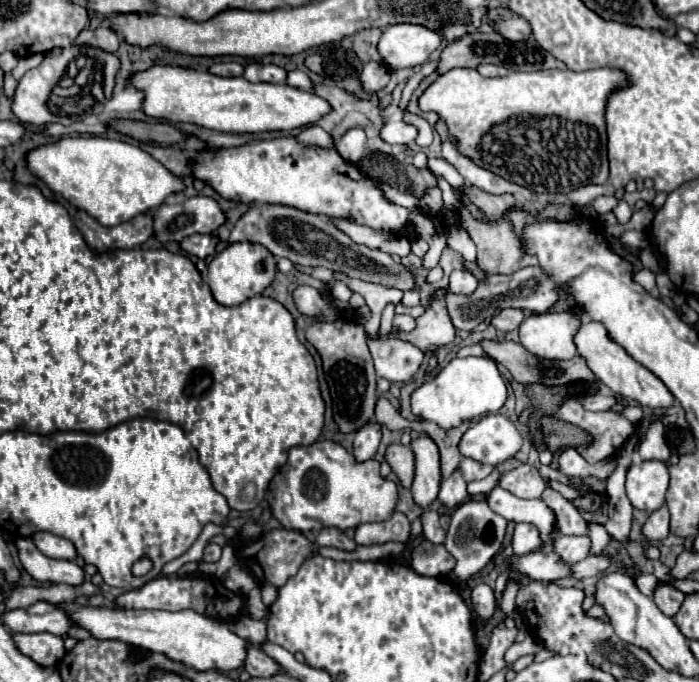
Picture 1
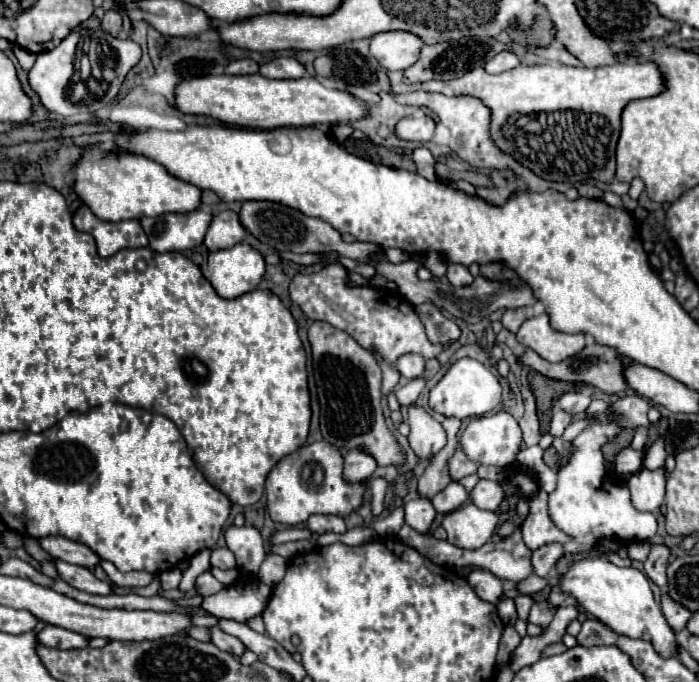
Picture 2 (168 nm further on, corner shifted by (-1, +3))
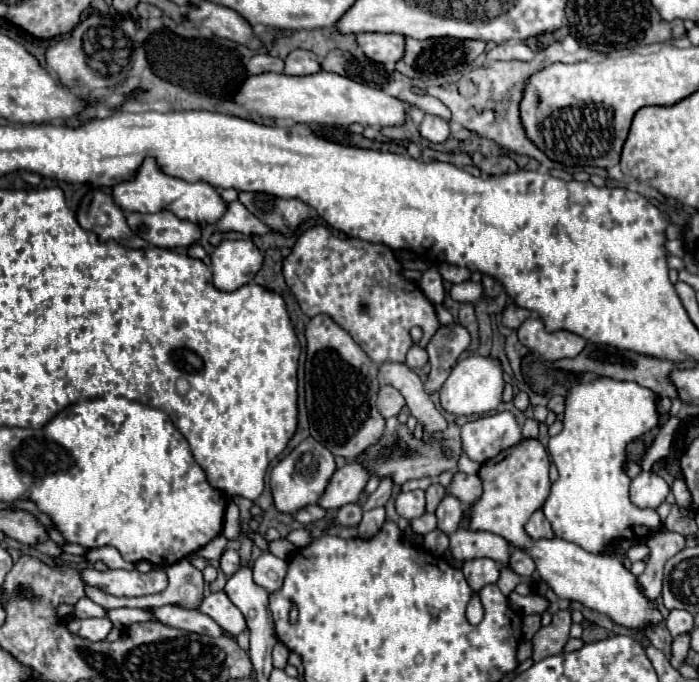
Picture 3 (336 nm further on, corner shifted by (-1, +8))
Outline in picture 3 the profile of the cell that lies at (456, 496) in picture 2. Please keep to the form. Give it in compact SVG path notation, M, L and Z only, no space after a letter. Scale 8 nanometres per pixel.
M447 493L441 499L441 503L439 503L437 511L435 511L437 513L437 519L439 519L439 523L437 523L439 529L445 531L447 535L453 533L459 527L459 523L461 523L463 511L465 511L465 505L457 497L453 497L453 495Z

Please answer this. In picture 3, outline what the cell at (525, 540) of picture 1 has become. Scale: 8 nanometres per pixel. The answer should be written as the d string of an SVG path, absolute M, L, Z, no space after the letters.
M535 511L527 525L525 525L525 533L531 537L531 539L555 539L555 533L551 529L551 523L545 519L543 511Z

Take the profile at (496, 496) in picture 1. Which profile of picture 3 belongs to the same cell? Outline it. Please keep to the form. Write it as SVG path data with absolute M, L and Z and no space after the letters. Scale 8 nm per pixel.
M457 471L453 475L453 481L451 485L447 487L447 491L455 497L459 497L465 505L475 505L481 495L483 495L483 485L481 485L481 479L477 475L467 475L467 473L461 473Z

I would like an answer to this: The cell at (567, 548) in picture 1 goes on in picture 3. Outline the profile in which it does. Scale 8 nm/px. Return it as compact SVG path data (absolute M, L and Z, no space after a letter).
M513 549L511 551L511 559L509 559L509 567L521 575L521 577L529 577L535 573L535 561L533 557L525 551L525 549Z

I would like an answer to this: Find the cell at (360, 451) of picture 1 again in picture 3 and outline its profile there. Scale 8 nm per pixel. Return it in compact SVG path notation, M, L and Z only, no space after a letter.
M349 461L335 471L325 495L319 499L319 505L329 511L353 503L359 499L367 481L369 481L367 467L361 461Z

